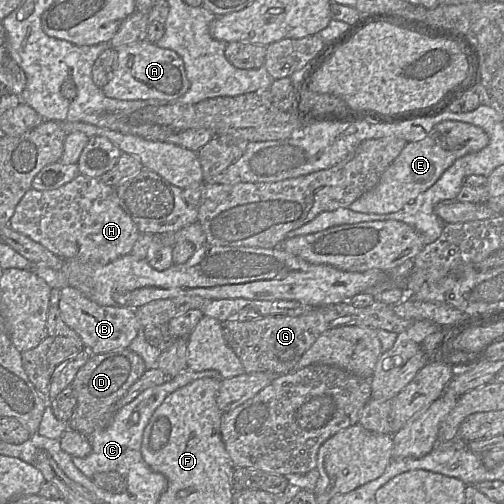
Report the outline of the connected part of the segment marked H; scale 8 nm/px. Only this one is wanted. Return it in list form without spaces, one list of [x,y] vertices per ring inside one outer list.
[[[79,174],[71,182],[54,190],[31,188],[18,203],[9,226],[64,260],[76,259],[81,262],[107,264],[130,254],[140,236],[140,231],[132,219],[120,207],[112,186],[99,178]]]

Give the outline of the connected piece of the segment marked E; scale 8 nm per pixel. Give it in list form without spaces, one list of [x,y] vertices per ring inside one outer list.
[[[455,120],[443,121],[424,139],[408,142],[384,171],[379,182],[357,198],[349,208],[355,212],[371,214],[397,212],[429,189],[458,158],[478,152],[488,143],[487,133],[478,126]]]

